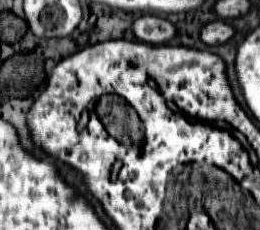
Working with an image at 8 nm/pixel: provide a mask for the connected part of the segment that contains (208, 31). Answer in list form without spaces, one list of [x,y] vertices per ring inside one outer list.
[[[213,21],[213,23],[207,23],[203,29],[201,29],[201,39],[203,43],[207,45],[219,45],[219,43],[227,43],[231,37],[235,35],[235,27],[227,21]]]

